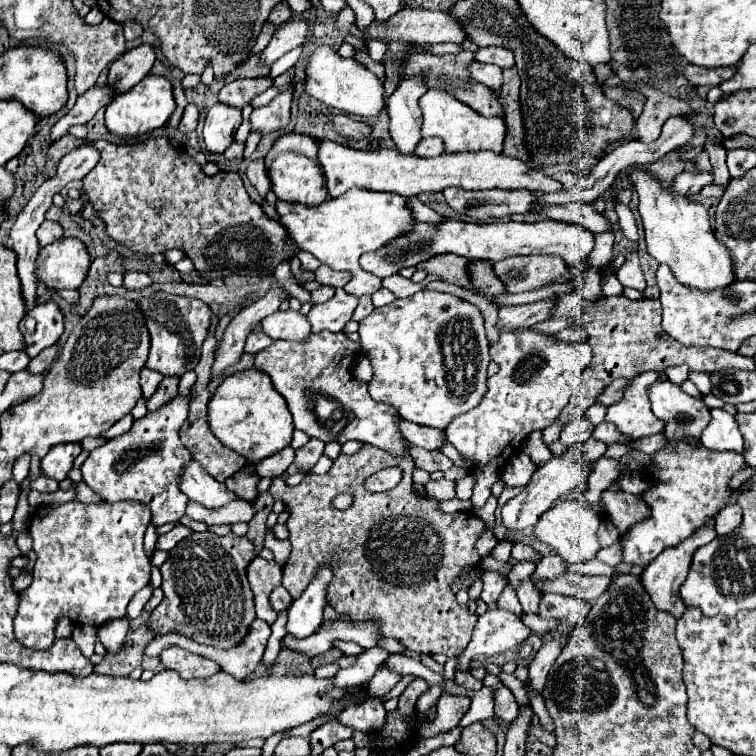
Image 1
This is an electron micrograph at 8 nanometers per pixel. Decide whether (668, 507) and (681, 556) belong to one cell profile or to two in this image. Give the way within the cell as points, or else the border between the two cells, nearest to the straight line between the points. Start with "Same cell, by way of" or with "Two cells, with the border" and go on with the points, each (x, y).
Two cells, with the border (654, 560), (659, 554), (663, 553), (663, 550), (678, 546), (681, 542), (686, 541), (688, 537), (691, 537), (695, 530), (702, 527)

